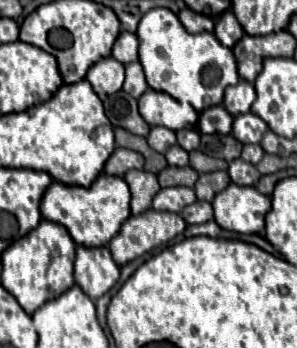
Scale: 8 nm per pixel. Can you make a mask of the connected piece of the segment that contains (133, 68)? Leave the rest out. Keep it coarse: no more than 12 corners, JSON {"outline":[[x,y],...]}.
{"outline":[[140,62],[126,64],[124,90],[140,98],[148,90]]}

